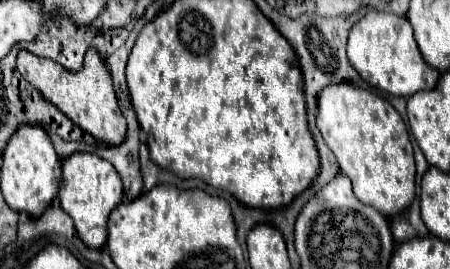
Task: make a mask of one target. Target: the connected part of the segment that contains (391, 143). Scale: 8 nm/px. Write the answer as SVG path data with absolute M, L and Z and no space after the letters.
M339 83L329 85L319 93L319 111L317 111L317 127L329 145L329 149L335 153L341 173L347 175L353 181L353 191L365 205L371 205L379 209L385 217L395 217L403 213L415 195L415 159L413 159L413 147L407 133L407 127L397 113L397 109L381 99L377 93L371 93L367 89Z

